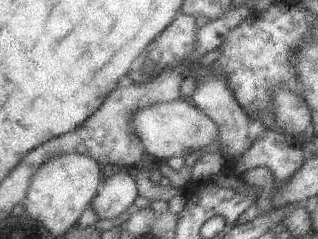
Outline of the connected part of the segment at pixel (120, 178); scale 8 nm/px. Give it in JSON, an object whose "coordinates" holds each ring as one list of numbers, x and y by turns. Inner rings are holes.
{"coordinates":[[121,168,120,172,116,172,116,174,103,179,97,194,87,206,96,213,98,220,113,219,121,215,122,212,125,212,137,196,139,195,137,194,133,172]]}

